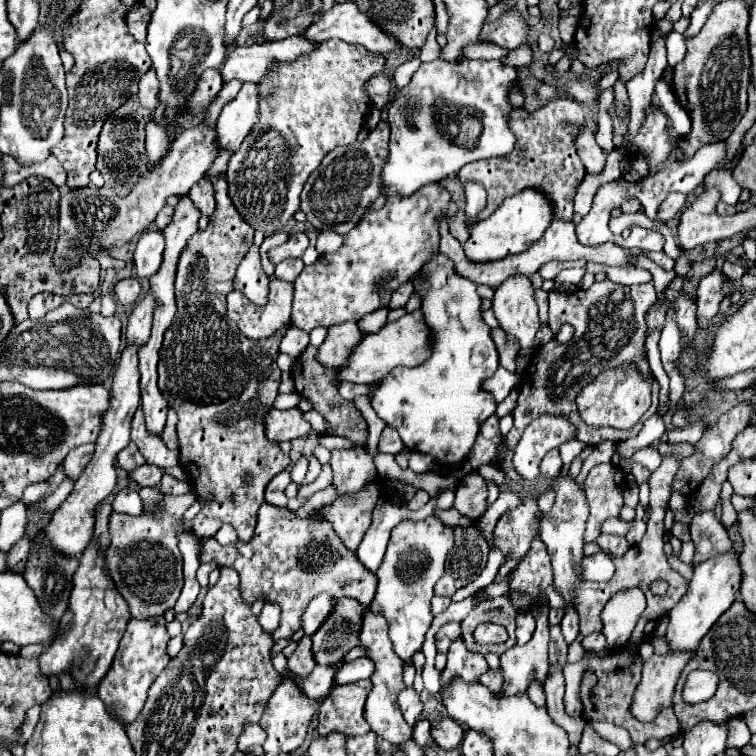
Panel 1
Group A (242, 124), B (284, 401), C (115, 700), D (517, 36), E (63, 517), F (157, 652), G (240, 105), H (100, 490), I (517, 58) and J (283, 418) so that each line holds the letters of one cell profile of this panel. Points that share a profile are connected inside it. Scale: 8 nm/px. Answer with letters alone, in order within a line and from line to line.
A G
B
C F
D
E H
I
J

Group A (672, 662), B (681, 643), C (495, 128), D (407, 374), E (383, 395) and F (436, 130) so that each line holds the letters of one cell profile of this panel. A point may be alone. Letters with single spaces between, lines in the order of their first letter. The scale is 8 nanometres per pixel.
A
B
C F
D E

